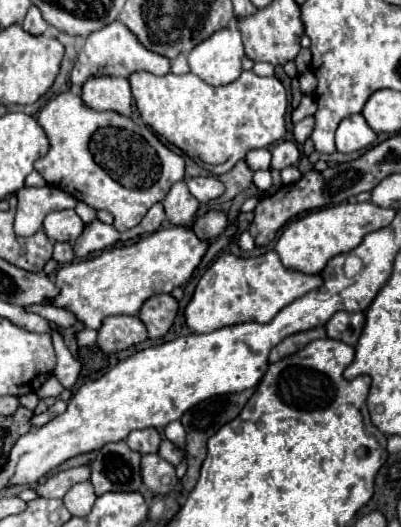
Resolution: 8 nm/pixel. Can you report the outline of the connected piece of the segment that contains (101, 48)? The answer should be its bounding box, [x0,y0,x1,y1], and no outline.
[71,21,169,85]

